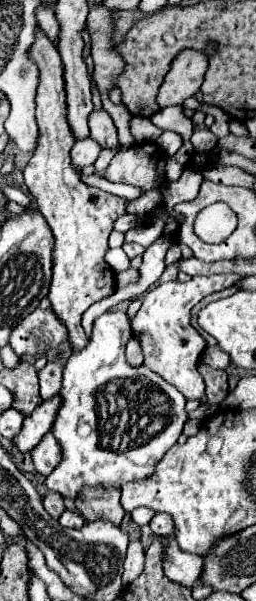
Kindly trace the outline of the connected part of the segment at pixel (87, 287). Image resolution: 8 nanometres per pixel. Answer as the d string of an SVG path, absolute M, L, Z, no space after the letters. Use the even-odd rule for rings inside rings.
M42 29L36 31L36 39L28 51L28 57L38 65L40 71L40 83L36 89L36 121L40 129L40 143L22 171L24 185L54 233L54 265L48 299L54 313L68 327L70 345L74 345L72 351L78 351L88 345L88 337L80 325L82 313L92 303L116 291L114 271L104 261L104 255L108 251L108 235L112 233L112 225L120 215L126 213L126 205L130 201L104 193L96 187L88 187L80 181L80 173L72 167L70 149L74 145L74 137L70 137L70 127L66 127L66 93L62 79L64 69L56 45Z

